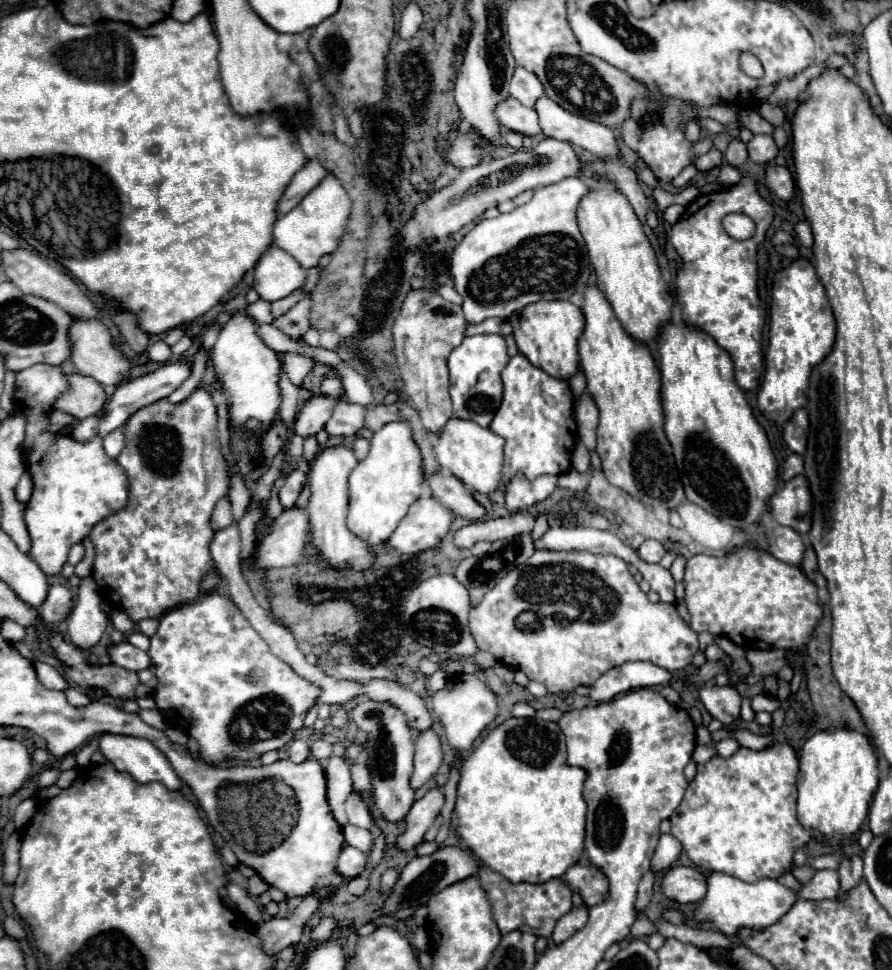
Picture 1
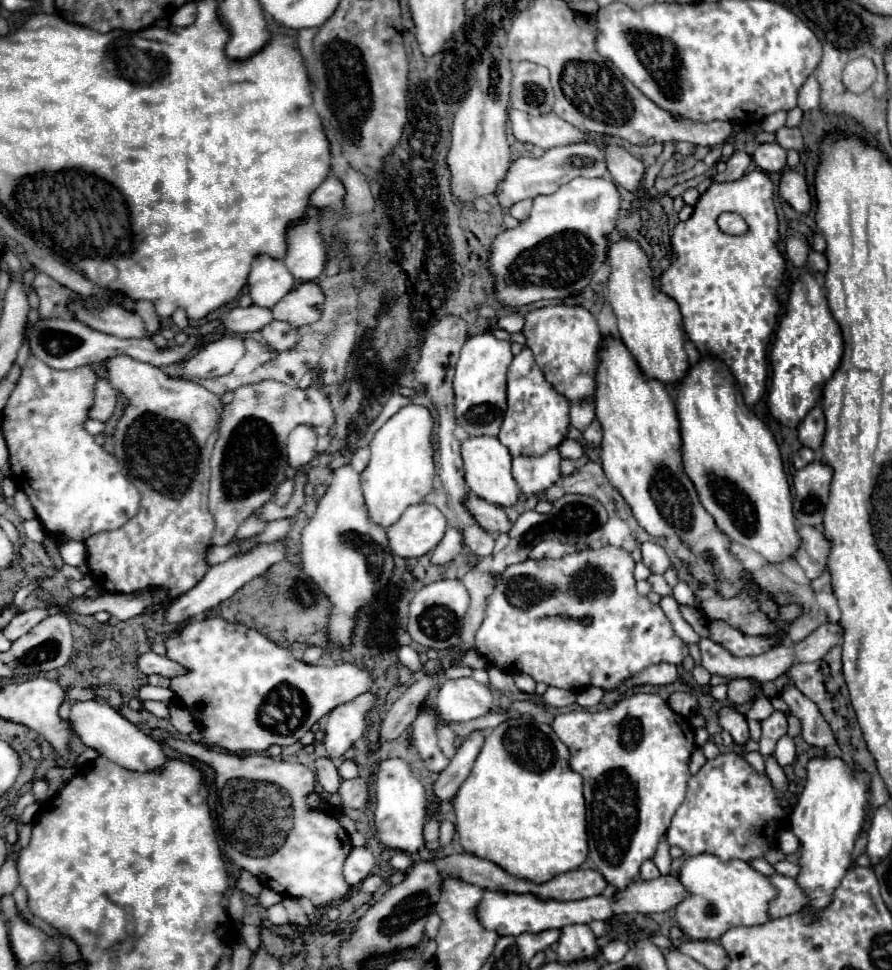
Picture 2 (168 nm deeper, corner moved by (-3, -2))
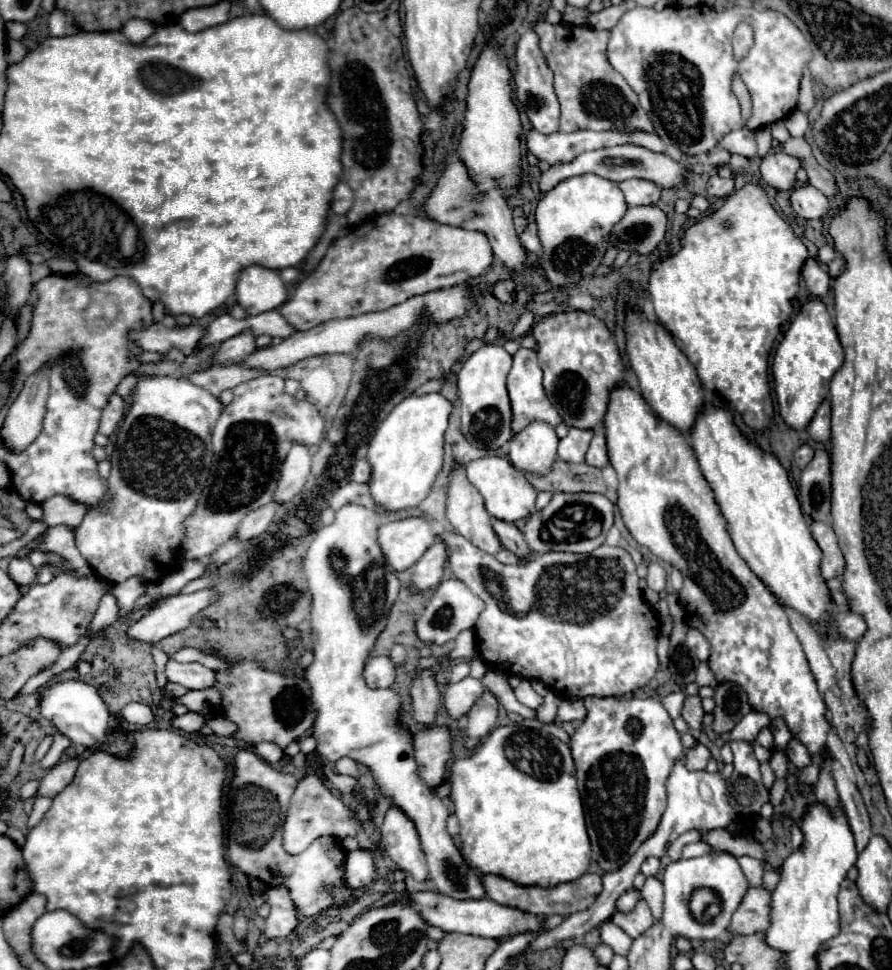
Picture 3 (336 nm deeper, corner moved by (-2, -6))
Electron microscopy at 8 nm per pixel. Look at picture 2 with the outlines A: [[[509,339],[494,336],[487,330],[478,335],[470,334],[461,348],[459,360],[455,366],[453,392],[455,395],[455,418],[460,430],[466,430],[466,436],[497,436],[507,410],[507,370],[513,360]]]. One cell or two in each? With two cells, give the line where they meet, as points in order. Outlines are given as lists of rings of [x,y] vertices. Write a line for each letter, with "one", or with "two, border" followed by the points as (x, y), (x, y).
A: one

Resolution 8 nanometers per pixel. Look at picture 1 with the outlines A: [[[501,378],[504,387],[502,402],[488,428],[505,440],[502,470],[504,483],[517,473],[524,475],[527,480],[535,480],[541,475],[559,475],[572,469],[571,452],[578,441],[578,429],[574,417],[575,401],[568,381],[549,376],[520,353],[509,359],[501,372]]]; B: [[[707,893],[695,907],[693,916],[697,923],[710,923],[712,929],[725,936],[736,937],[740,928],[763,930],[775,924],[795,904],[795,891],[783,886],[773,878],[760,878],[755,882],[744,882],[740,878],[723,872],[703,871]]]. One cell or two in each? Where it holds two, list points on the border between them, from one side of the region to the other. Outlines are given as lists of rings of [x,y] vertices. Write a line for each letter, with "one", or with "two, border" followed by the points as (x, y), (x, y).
A: one
B: one

